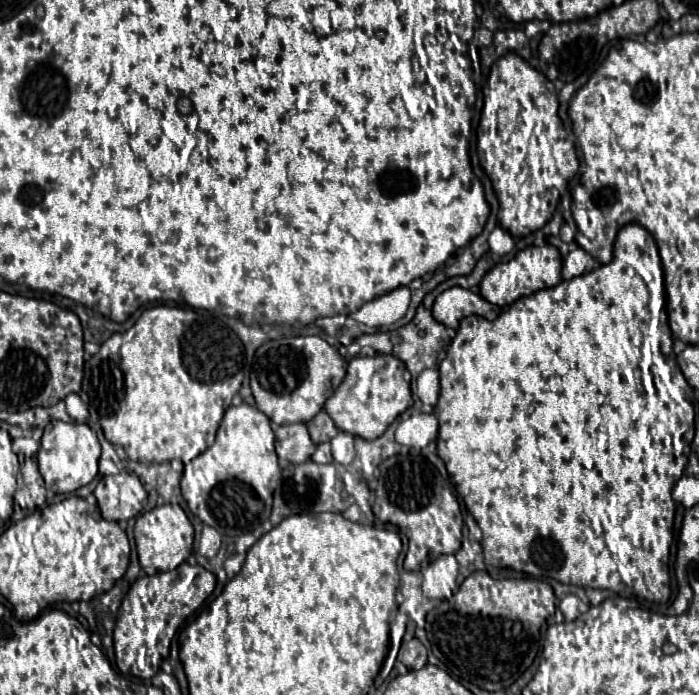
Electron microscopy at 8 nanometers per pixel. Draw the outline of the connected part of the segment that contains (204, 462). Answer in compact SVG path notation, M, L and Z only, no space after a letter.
M241 404L225 410L215 444L185 466L181 492L189 510L203 524L227 536L241 536L253 532L269 518L274 490L281 484L271 420L259 408Z

